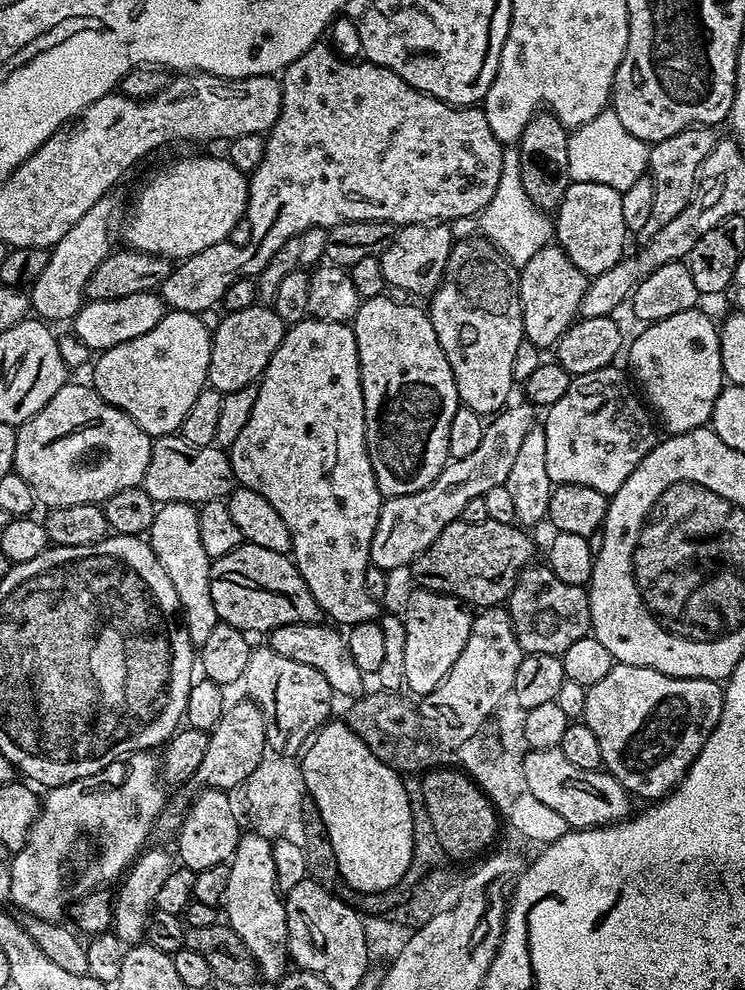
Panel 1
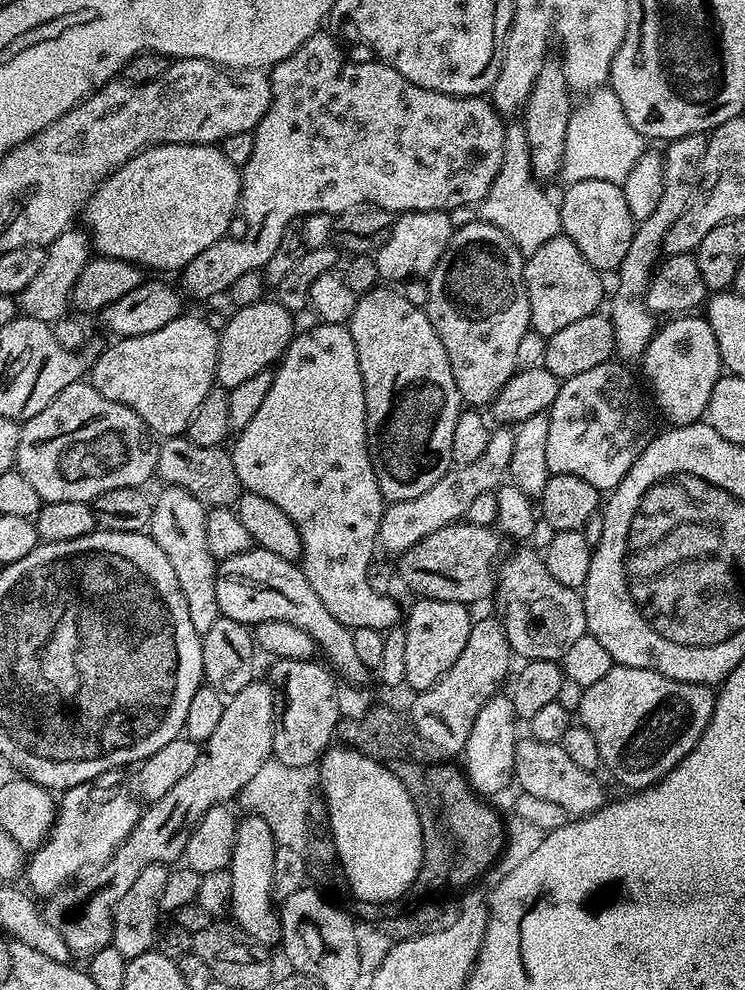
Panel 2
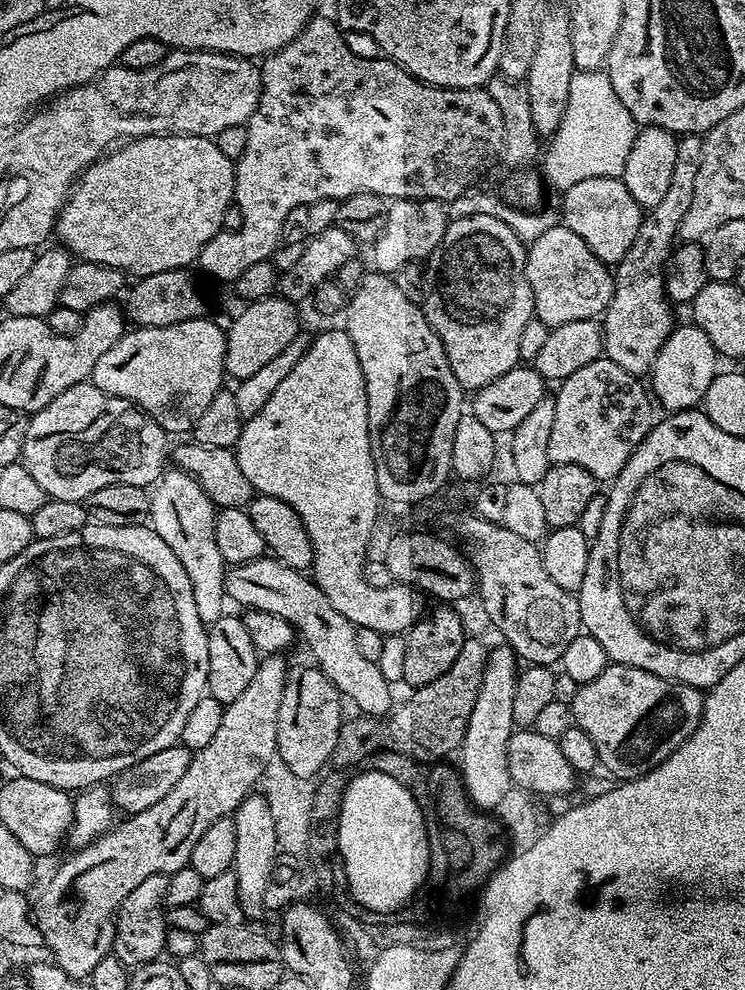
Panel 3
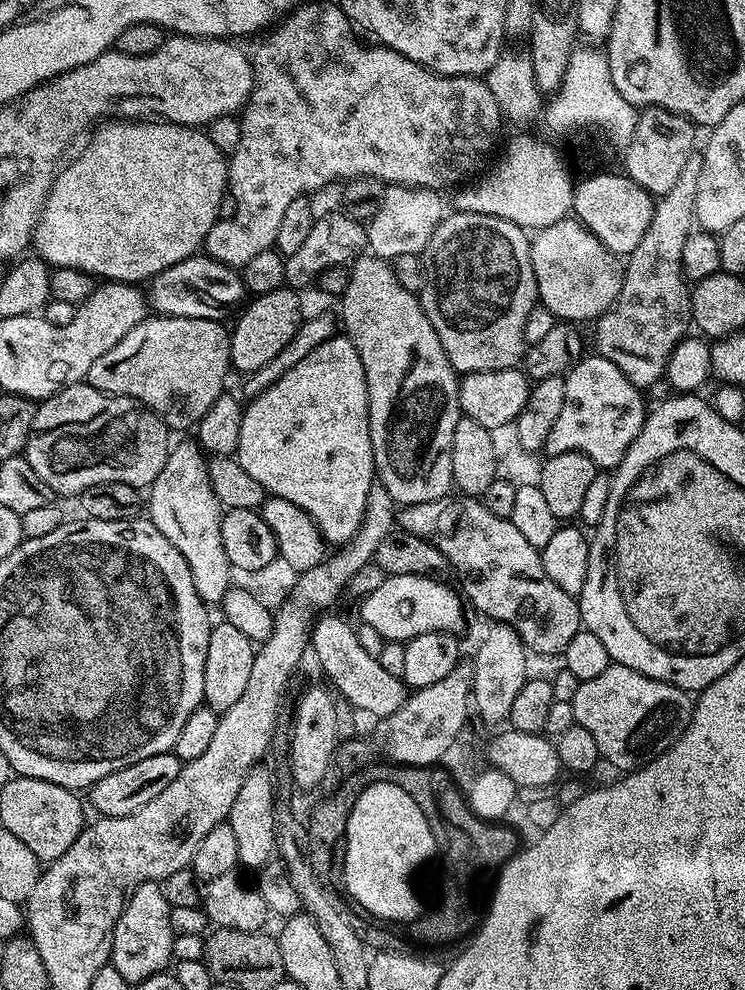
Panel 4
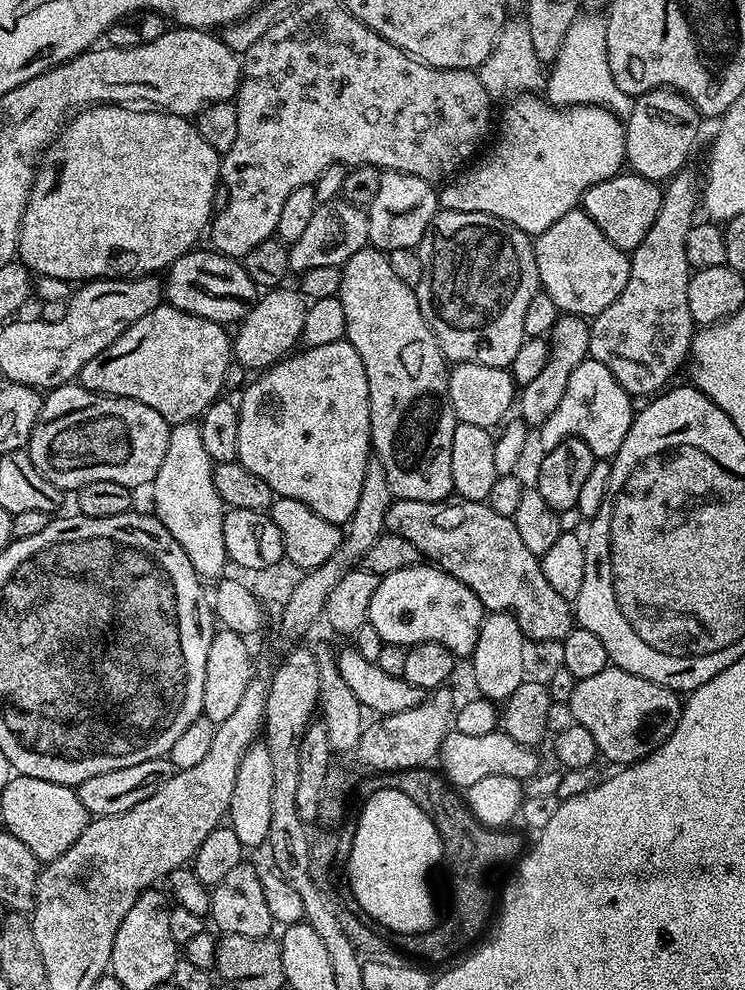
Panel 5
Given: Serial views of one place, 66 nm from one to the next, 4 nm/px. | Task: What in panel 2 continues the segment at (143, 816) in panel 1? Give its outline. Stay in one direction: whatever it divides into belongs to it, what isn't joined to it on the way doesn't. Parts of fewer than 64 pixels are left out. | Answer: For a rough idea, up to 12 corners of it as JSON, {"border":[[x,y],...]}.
{"border":[[79,784],[26,864],[47,898],[104,864],[140,821],[127,787]]}

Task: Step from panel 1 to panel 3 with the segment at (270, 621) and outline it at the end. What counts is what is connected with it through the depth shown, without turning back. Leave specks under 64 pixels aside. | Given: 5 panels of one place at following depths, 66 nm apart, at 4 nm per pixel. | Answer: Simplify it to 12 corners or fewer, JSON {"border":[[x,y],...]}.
{"border":[[275,558],[229,567],[224,594],[278,614],[357,713],[393,711],[356,625]]}

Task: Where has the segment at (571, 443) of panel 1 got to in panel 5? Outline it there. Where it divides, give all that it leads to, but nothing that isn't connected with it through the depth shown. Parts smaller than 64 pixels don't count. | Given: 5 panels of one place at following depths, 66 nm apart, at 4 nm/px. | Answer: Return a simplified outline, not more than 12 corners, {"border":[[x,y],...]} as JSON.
{"border":[[591,358],[539,425],[546,452],[576,436],[611,458],[632,425],[633,397]]}

